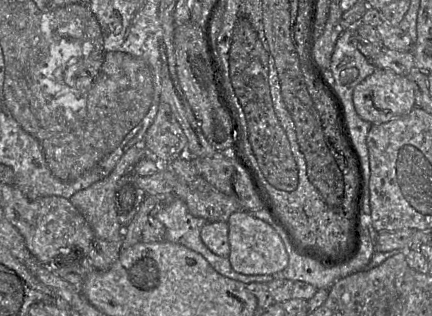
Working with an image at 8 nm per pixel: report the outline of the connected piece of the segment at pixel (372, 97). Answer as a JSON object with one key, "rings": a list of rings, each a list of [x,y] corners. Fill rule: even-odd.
{"rings":[[[376,69],[353,91],[353,104],[358,115],[371,124],[382,124],[407,115],[415,106],[415,84],[408,76],[390,69]]]}

